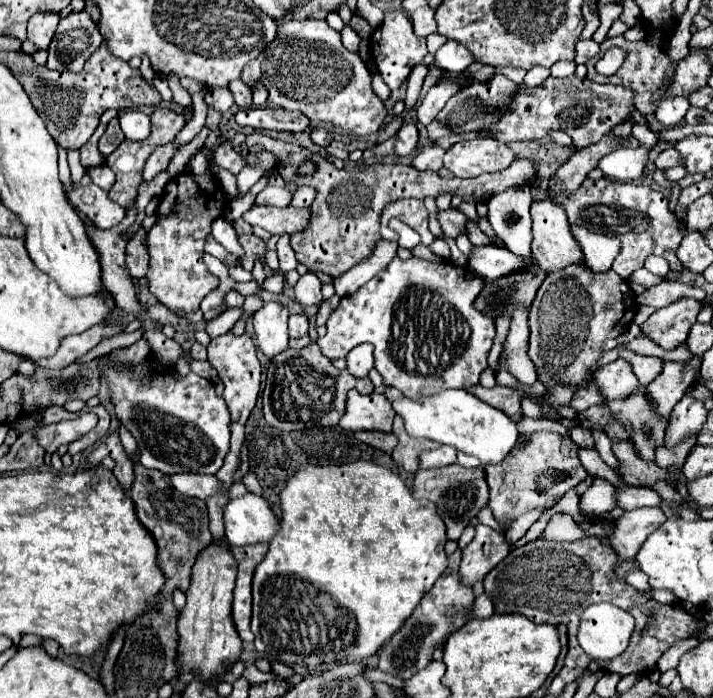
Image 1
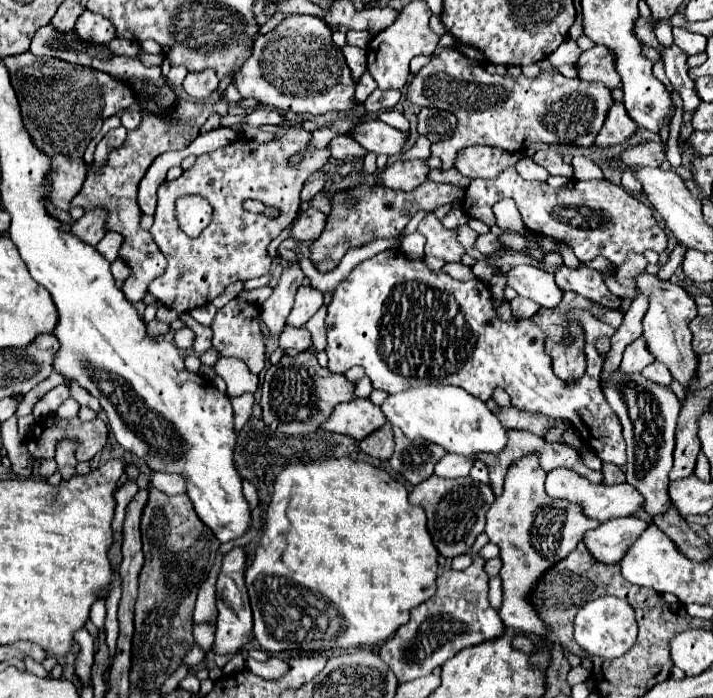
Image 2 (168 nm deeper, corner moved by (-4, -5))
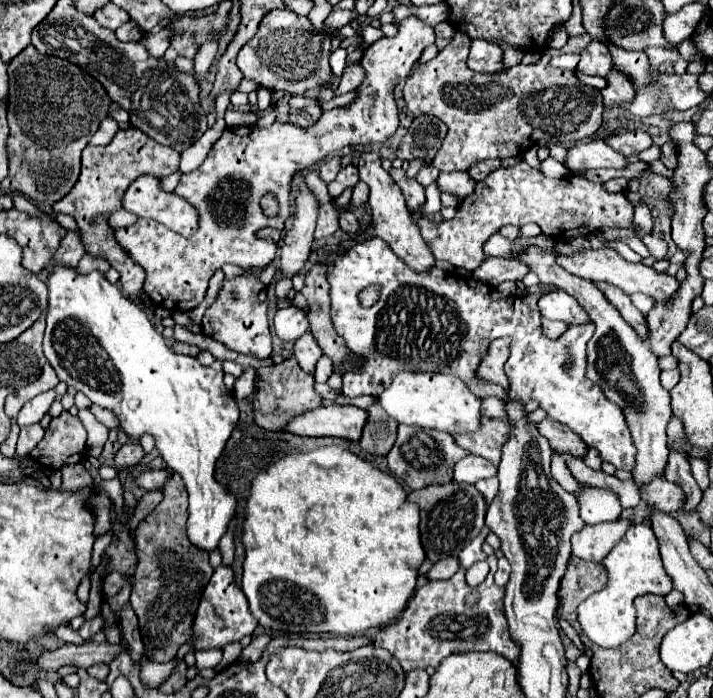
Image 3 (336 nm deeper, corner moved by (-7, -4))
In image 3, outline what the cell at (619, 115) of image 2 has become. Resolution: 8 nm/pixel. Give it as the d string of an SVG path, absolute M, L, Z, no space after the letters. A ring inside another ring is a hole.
M612 70L612 74L608 74L608 86L602 92L604 98L604 106L606 108L624 108L624 104L632 102L632 98L636 96L632 82L628 82L628 78L624 78L624 74L620 74L618 70Z

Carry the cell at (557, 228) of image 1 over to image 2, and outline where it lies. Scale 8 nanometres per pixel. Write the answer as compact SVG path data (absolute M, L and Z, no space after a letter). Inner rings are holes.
M561 267L555 275L557 285L563 291L573 291L579 293L583 297L587 297L589 301L595 301L607 309L615 309L615 311L623 311L621 309L621 297L613 295L601 273L589 267L579 267L579 269L569 269L569 267Z

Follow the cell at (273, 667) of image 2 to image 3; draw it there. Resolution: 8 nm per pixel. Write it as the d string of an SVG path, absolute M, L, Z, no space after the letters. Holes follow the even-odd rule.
M222 650L196 651L196 668L214 668L222 660Z

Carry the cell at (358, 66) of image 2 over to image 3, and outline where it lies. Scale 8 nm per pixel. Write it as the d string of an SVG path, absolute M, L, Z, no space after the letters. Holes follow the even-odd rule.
M346 62L344 74L340 78L340 84L336 88L336 94L344 94L360 86L364 80L364 68L360 68L360 62Z

